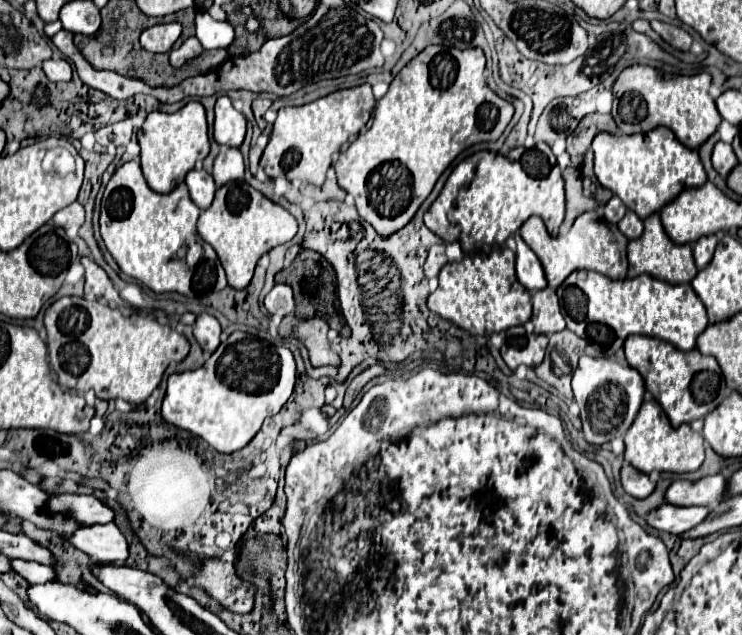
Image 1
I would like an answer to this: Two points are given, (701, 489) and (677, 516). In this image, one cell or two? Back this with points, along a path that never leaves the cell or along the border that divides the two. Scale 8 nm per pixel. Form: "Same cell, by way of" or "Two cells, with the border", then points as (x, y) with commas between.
Two cells, with the border (666, 502), (669, 502), (671, 505), (678, 506), (703, 506), (710, 508)

